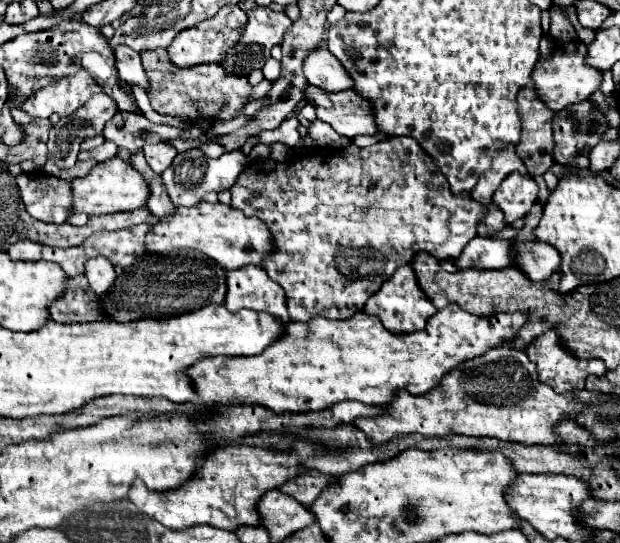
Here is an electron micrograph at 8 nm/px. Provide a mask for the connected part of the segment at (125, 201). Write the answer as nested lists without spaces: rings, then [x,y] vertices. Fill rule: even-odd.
[[[110,158],[94,166],[92,172],[86,174],[84,178],[74,178],[72,192],[74,192],[74,212],[86,212],[88,216],[114,214],[114,212],[130,212],[146,206],[150,198],[150,184],[132,164],[120,158]]]

